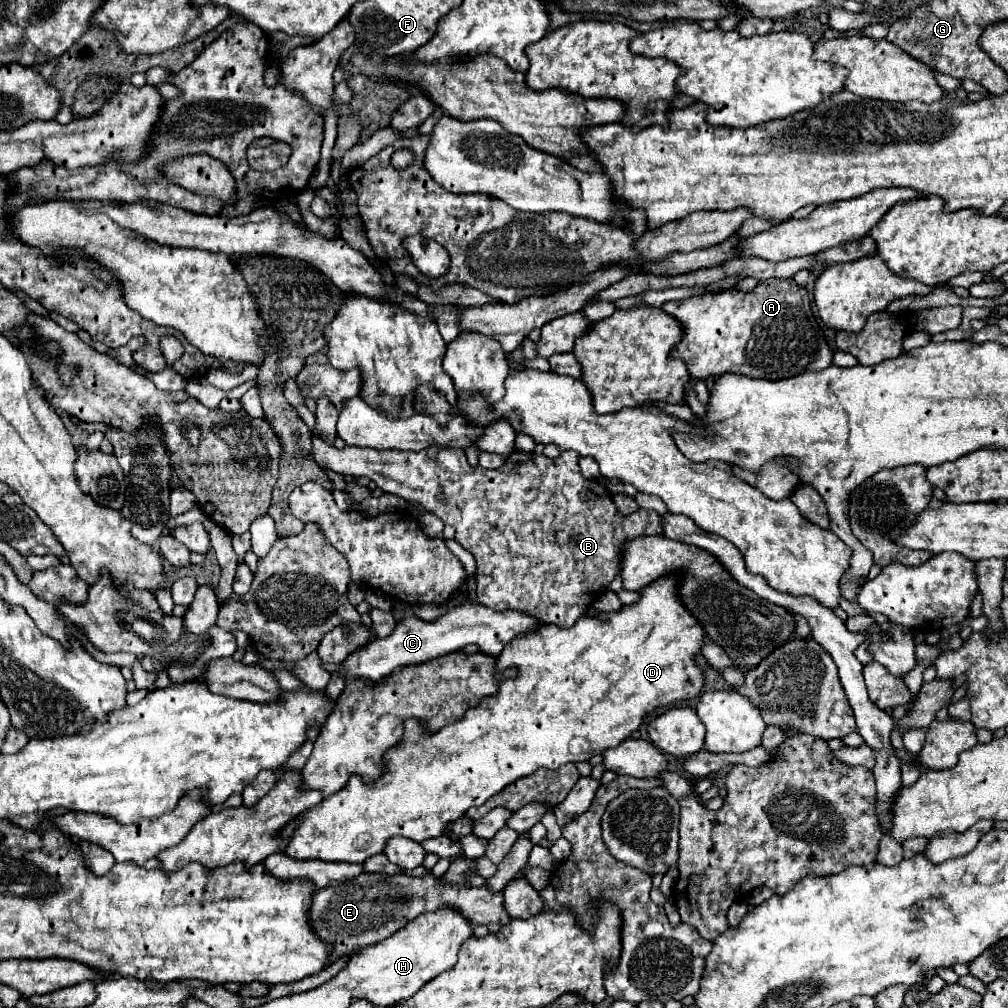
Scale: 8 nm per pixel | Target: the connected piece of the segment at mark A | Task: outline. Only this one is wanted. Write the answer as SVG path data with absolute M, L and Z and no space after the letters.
M766 280L752 292L726 290L680 302L666 302L662 310L684 326L684 338L672 348L672 356L684 360L692 378L720 376L724 372L750 378L790 378L832 364L832 350L814 320L806 288L790 280Z

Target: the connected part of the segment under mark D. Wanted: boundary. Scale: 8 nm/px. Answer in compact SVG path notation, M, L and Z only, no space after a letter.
M660 578L660 582L654 582L652 586L648 586L648 590L640 592L638 602L624 604L618 612L606 612L606 614L602 614L602 620L598 616L582 614L576 620L576 626L572 626L568 630L564 630L560 626L544 624L544 626L540 626L540 630L536 630L536 634L522 634L520 638L516 638L516 642L512 642L512 644L508 642L508 646L496 658L496 666L522 666L522 670L518 672L516 678L504 680L500 684L500 690L498 690L496 696L488 696L478 706L468 708L462 718L458 718L456 722L444 726L436 734L424 734L416 720L408 720L406 726L404 726L402 740L396 744L396 748L388 750L388 754L386 754L386 772L372 784L364 784L360 776L352 776L348 780L348 784L336 796L322 800L314 810L308 810L302 818L298 818L298 822L290 822L288 828L282 832L286 838L290 838L290 844L284 850L284 854L288 854L290 858L296 858L296 860L364 862L366 858L370 858L374 854L380 854L384 850L384 846L386 846L386 840L392 838L392 836L404 836L404 838L416 840L416 842L424 842L428 838L438 838L438 836L446 834L448 824L452 824L460 816L464 816L464 812L468 808L482 806L490 796L498 794L504 786L512 784L514 780L524 778L524 776L536 772L538 768L556 770L556 768L560 768L562 764L568 764L568 762L589 761L592 756L600 754L604 748L618 746L622 740L626 740L634 730L638 730L642 726L644 718L650 712L654 712L656 708L672 706L674 702L684 702L684 700L690 700L690 698L698 696L702 692L702 686L704 686L704 670L696 664L696 654L702 652L704 642L706 642L704 628L700 626L700 622L696 622L696 618L692 618L692 614L688 614L688 610L684 610L684 606L680 606L676 578Z

